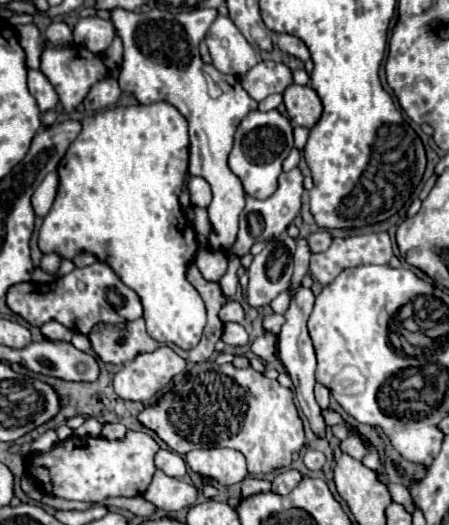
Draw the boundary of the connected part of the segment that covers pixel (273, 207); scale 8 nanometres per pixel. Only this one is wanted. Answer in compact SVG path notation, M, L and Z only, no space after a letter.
M299 169L281 173L277 191L267 199L255 199L251 195L245 195L245 209L241 211L241 217L239 217L239 235L235 239L235 245L231 245L231 253L235 253L237 257L243 257L245 253L249 253L255 241L279 237L287 229L287 225L297 217L301 209L301 195L303 195L303 175Z

